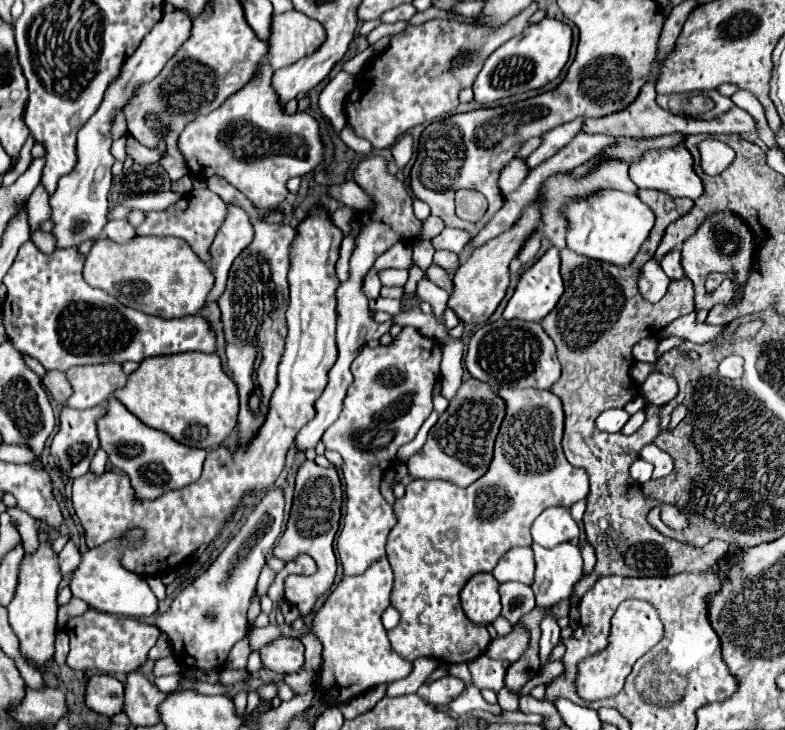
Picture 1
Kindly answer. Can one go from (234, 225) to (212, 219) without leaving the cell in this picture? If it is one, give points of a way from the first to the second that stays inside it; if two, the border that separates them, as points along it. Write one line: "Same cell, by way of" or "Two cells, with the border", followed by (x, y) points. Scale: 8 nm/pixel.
Two cells, with the border (210, 267), (210, 249), (217, 230), (224, 224), (228, 212), (226, 203)

